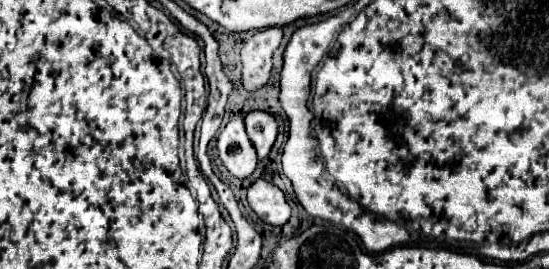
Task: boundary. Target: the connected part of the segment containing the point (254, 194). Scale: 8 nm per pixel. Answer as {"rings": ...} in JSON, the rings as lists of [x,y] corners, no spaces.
{"rings":[[[258,178],[248,186],[248,204],[258,214],[258,218],[272,226],[284,226],[290,218],[290,206],[284,198],[284,192],[274,186],[272,182],[266,182]]]}

